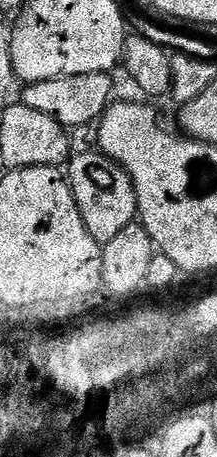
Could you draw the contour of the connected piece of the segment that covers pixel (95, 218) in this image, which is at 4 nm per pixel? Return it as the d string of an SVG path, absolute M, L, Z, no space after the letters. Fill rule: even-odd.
M92 150L82 155L74 154L68 160L67 178L75 197L75 205L79 205L83 225L87 225L87 233L91 233L97 243L104 245L138 218L137 194L131 177L117 160L107 158L100 150Z

